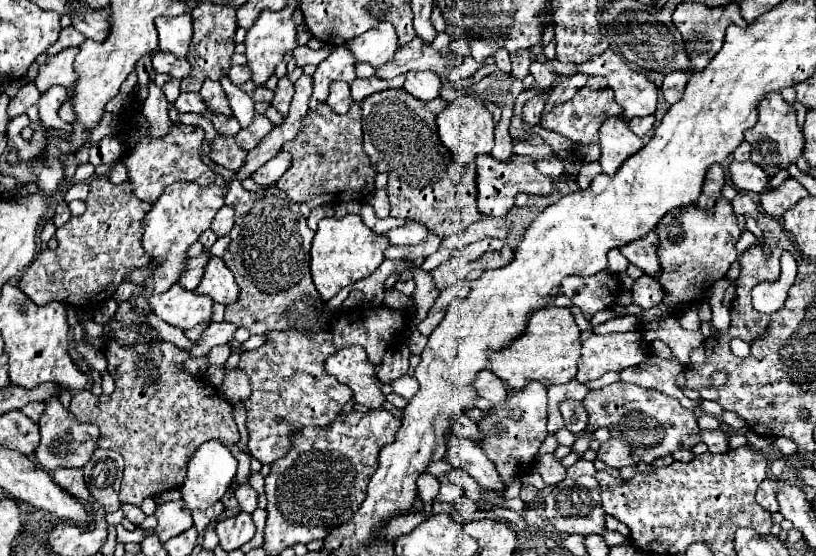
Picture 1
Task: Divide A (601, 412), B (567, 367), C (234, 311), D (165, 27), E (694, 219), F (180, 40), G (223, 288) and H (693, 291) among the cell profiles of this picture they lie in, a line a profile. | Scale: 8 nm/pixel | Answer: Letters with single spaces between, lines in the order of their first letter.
A
B
C
D F
E H
G

